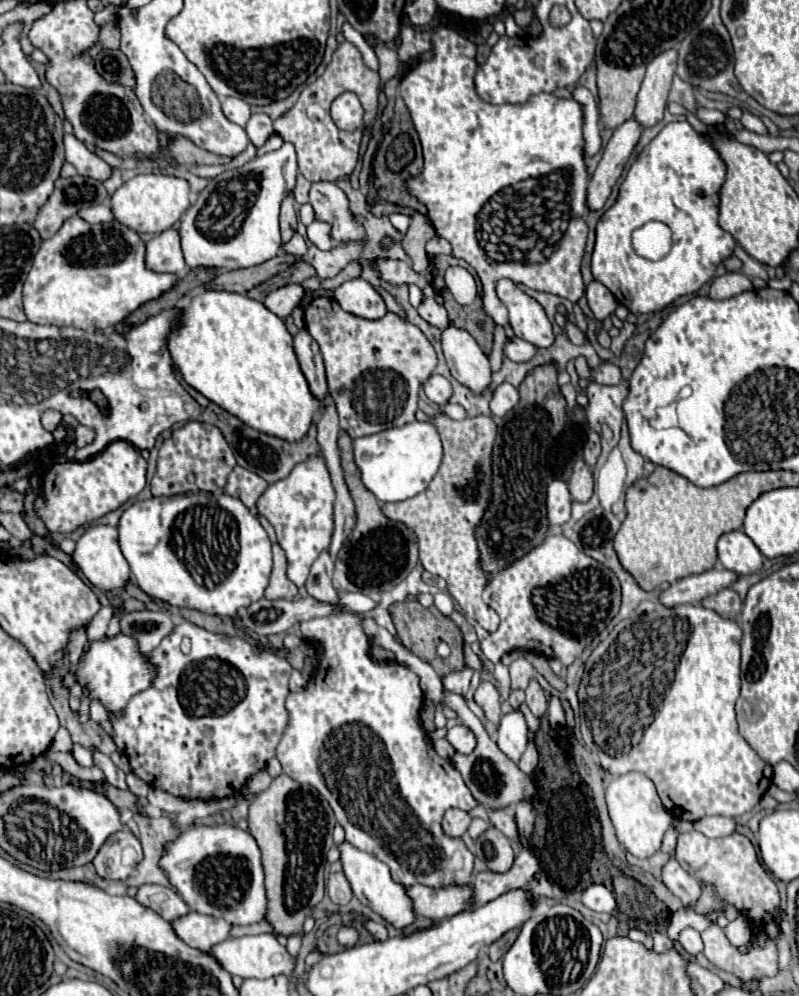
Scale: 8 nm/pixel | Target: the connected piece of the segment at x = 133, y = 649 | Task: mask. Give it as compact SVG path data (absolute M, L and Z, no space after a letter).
M117 633L115 637L101 637L97 641L91 641L89 649L81 653L77 671L69 671L63 679L63 685L65 689L71 689L75 683L79 683L81 689L89 691L91 701L103 703L109 715L121 717L125 713L129 699L139 691L149 689L155 677L157 677L157 667L151 663L151 659L145 653L139 651L137 641L131 635Z

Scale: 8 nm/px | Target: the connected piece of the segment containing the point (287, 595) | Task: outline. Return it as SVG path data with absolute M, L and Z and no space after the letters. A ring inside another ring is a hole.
M279 543L273 545L273 573L269 587L265 589L267 599L293 599L297 595L297 585L287 577L287 557Z

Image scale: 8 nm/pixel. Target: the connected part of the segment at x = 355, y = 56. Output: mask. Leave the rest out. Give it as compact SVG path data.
M349 41L341 43L339 49L333 55L333 61L329 63L327 71L309 87L301 91L299 101L295 107L285 115L275 121L275 131L295 147L297 151L297 161L299 161L299 171L305 175L309 181L335 181L339 177L347 177L353 173L357 159L359 159L359 145L365 133L365 127L359 127L357 131L341 131L333 119L331 119L331 103L345 91L351 91L359 97L365 115L363 115L363 125L375 125L377 115L379 115L379 73L371 71L365 67L361 53L357 51L355 45Z

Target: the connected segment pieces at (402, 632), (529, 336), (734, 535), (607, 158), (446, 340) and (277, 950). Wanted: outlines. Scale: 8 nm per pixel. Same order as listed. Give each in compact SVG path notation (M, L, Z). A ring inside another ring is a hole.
M409 601L409 603L397 603L391 607L391 615L393 615L393 623L397 627L397 635L403 643L405 649L409 649L413 655L421 657L423 661L427 661L429 665L433 665L433 669L437 669L437 673L443 677L451 671L457 671L457 669L463 669L465 667L465 659L463 659L463 637L461 637L461 631L459 627L449 619L445 617L443 613L437 611L437 607L421 607L419 601ZM441 641L447 641L451 645L451 655L447 659L441 659L435 649Z
M499 279L495 291L507 305L511 327L519 339L529 341L535 347L551 347L555 343L553 325L535 299L521 293L509 279Z
M743 531L725 533L717 543L717 557L725 569L737 575L757 573L763 563L763 555Z
M633 119L625 121L621 127L615 129L615 133L605 149L605 155L589 181L589 191L587 191L587 209L589 211L603 209L639 135L641 135L641 127Z
M449 327L441 333L443 355L451 375L475 395L481 395L491 385L491 363L477 341L463 329Z
M253 935L253 937L239 937L239 939L229 939L223 941L221 945L217 945L217 949L213 949L211 953L225 971L229 971L231 975L239 975L243 979L269 979L269 977L277 977L277 975L285 975L289 977L295 971L295 963L297 957L293 957L277 939L275 935Z

